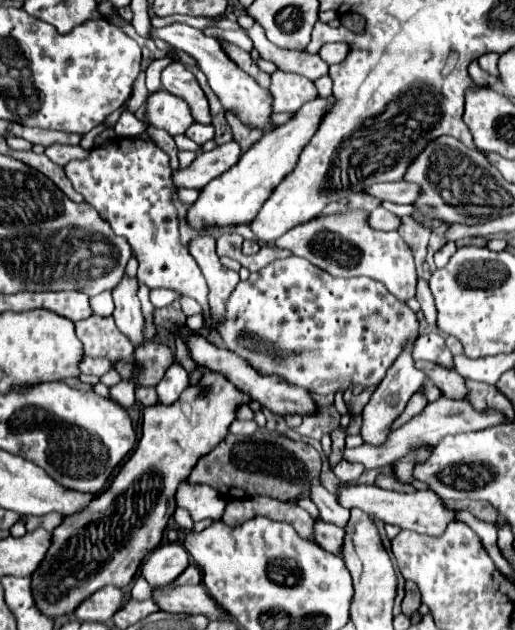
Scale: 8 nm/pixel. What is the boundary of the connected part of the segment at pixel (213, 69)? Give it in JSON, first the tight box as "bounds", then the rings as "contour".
{"bounds":[150,23,276,131],"contour":[[[172,23],[168,27],[152,27],[150,29],[150,39],[162,39],[178,49],[184,49],[188,55],[192,55],[198,61],[198,67],[204,71],[204,75],[208,77],[208,83],[212,87],[212,91],[218,95],[220,103],[224,105],[226,111],[234,111],[234,115],[238,115],[238,119],[242,119],[242,123],[246,123],[248,127],[258,127],[260,131],[272,131],[272,127],[276,125],[272,121],[272,95],[268,89],[260,87],[258,81],[254,81],[250,75],[246,75],[246,71],[242,71],[232,59],[228,59],[228,55],[222,51],[222,47],[218,45],[218,39],[206,37],[202,31],[192,29],[188,25],[182,23]]]}

